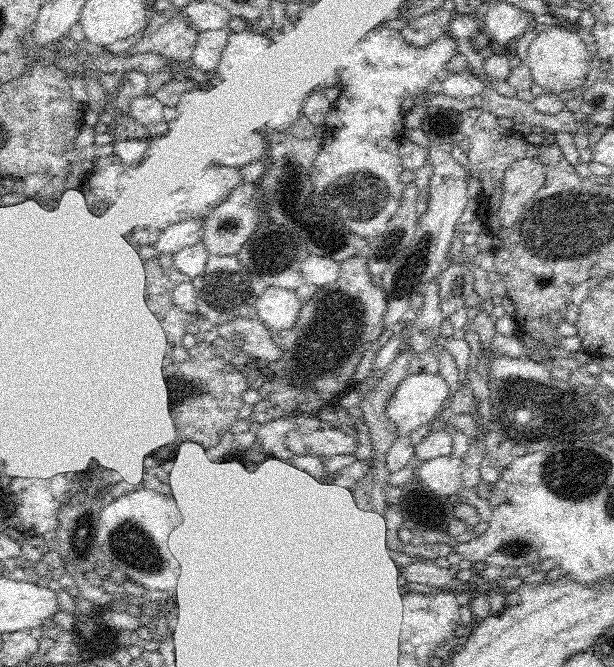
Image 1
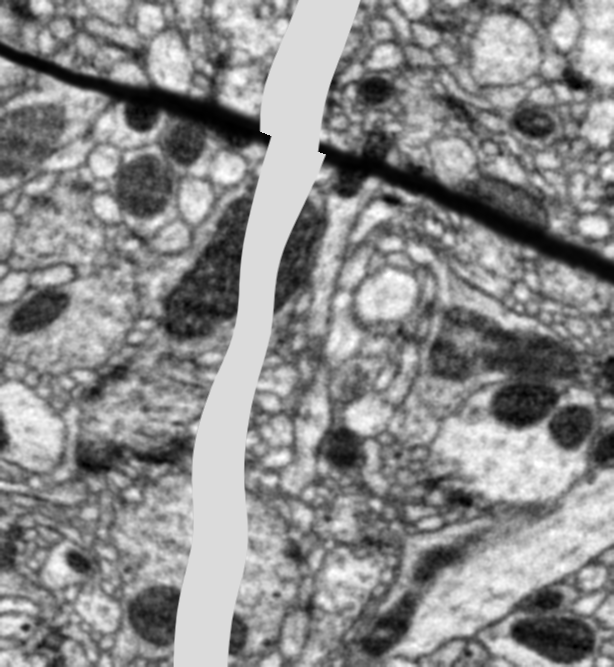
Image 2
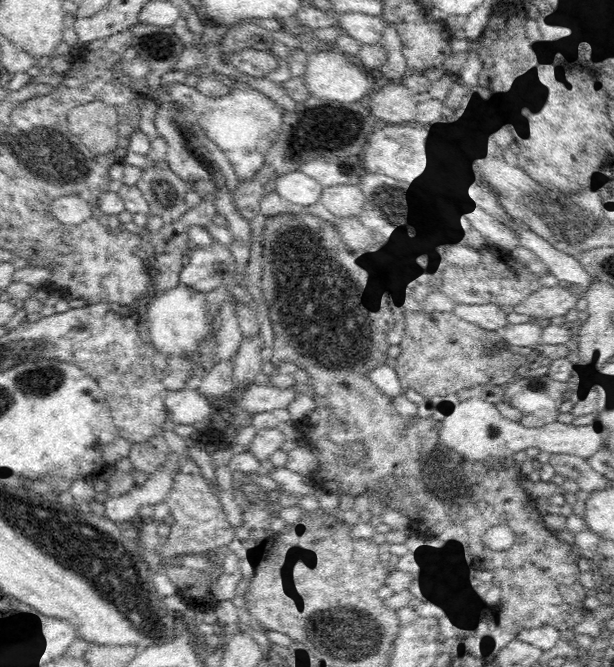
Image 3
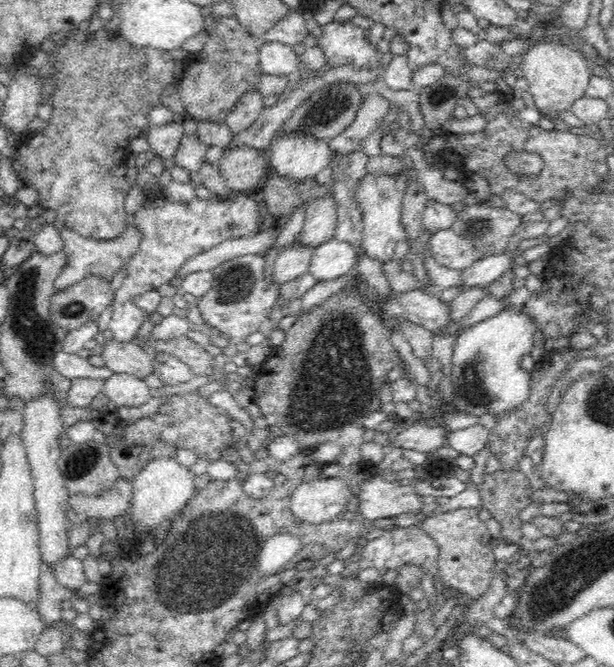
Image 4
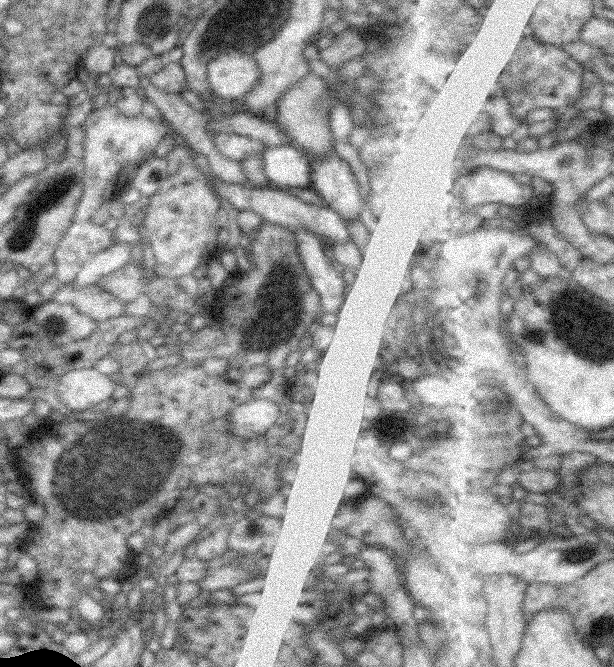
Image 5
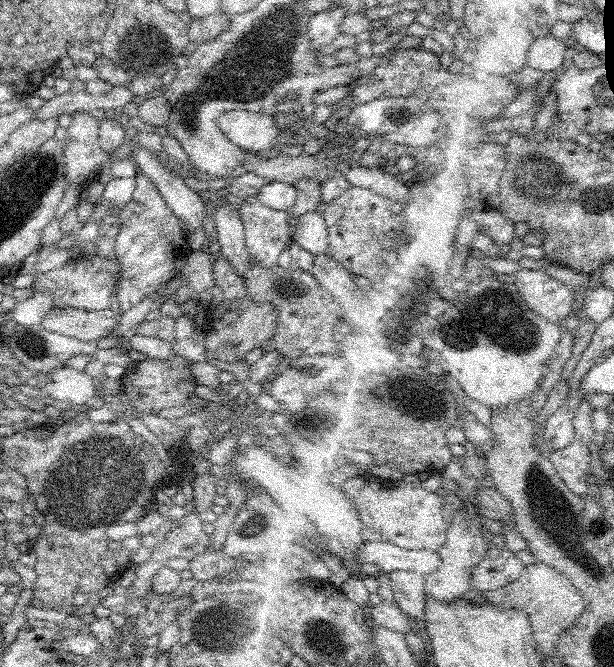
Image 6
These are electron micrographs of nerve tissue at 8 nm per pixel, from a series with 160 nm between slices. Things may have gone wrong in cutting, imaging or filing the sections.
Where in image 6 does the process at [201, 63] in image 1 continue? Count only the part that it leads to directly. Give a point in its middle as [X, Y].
[202, 0]

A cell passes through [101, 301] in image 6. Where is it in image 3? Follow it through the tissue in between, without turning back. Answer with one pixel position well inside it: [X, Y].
[490, 317]

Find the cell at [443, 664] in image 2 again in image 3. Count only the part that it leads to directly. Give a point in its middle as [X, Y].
[111, 660]

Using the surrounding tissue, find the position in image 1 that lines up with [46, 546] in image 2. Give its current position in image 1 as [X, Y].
[154, 650]

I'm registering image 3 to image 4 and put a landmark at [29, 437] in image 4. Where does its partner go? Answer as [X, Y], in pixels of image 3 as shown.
[612, 369]

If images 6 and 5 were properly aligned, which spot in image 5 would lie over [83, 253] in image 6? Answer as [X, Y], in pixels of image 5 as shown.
[118, 232]

